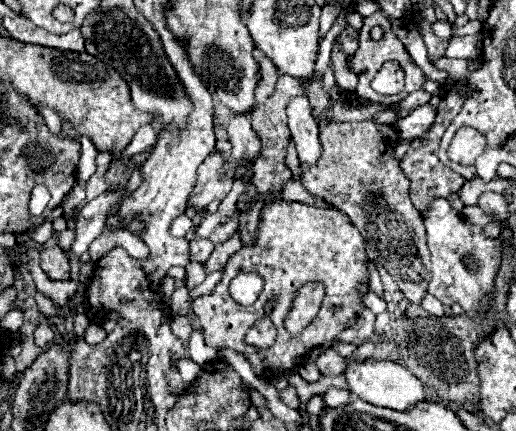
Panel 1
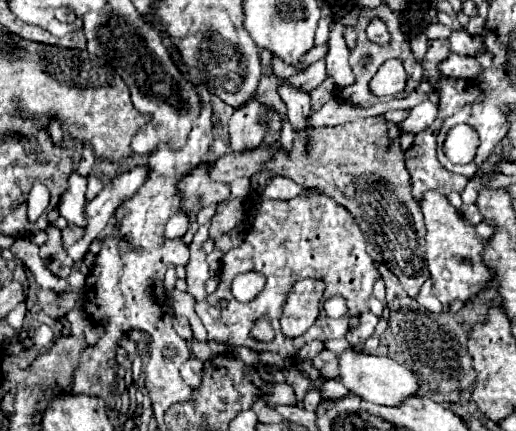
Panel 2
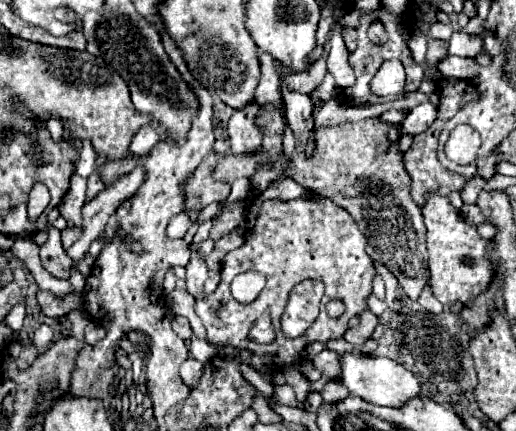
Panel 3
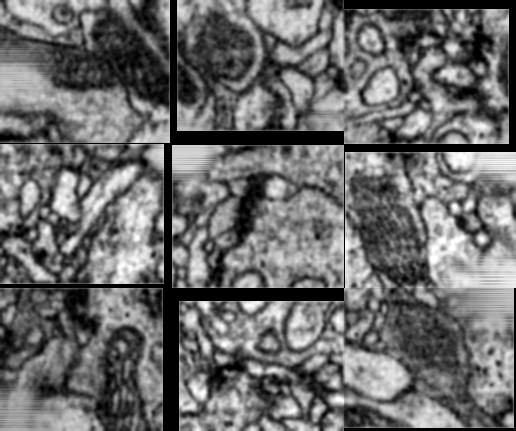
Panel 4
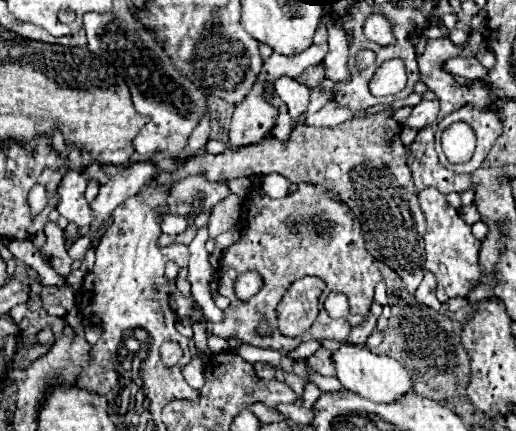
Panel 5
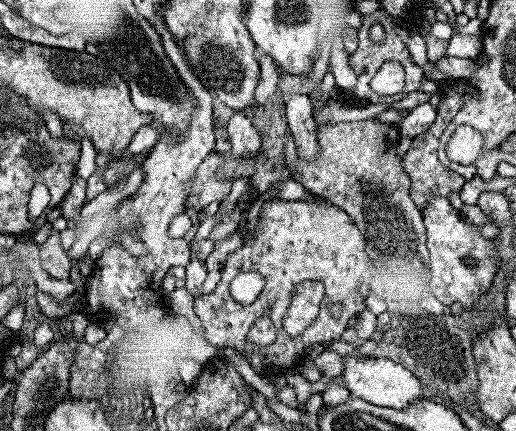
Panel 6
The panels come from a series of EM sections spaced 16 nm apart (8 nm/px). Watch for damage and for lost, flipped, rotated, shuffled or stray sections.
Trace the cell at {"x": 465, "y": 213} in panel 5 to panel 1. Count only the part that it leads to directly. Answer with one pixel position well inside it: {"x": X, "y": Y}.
{"x": 472, "y": 214}

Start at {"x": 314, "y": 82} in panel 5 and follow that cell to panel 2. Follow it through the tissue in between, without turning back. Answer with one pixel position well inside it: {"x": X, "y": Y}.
{"x": 315, "y": 75}

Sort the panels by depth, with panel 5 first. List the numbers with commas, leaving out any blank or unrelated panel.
5, 4, 2, 3, 6, 1

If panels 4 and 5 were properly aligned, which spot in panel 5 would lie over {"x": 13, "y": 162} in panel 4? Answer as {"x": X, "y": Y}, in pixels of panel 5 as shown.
{"x": 21, "y": 166}

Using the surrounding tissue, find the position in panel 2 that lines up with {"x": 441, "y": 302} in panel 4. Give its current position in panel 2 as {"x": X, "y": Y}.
{"x": 443, "y": 305}

